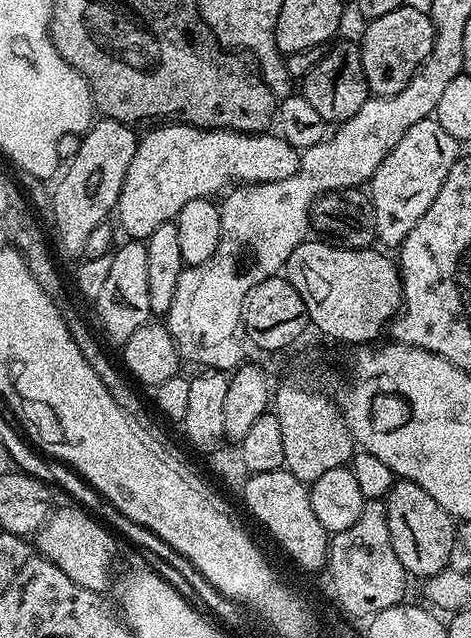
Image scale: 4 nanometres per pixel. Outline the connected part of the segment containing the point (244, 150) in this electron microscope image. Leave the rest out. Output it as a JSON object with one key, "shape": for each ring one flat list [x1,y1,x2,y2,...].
{"shape":[[163,123,158,127,160,129,139,137,139,146,121,187,118,224,121,229,123,224,126,236,131,239,151,237,157,227,174,221,181,207,193,199,214,198,215,193,222,194,232,183,289,179,289,175,299,170,300,150,271,131,236,133,229,129,199,129,182,123]]}

